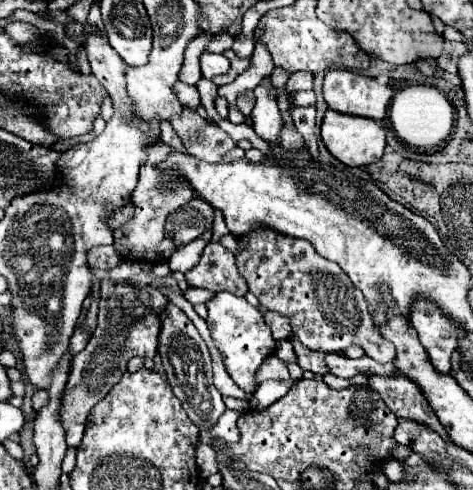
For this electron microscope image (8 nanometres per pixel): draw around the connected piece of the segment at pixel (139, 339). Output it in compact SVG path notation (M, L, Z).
M111 281L101 283L101 303L97 327L85 345L85 349L71 357L69 379L61 397L59 421L65 429L67 447L79 447L85 421L91 409L107 397L113 385L117 385L127 371L131 357L155 357L157 337L161 333L161 311L167 307L165 295L151 285L119 285Z

